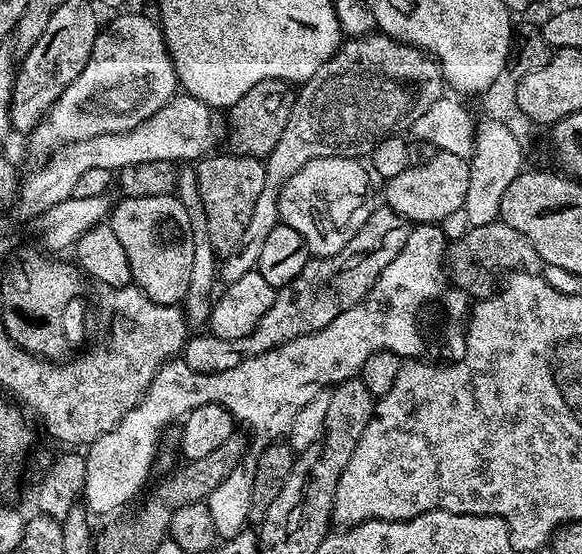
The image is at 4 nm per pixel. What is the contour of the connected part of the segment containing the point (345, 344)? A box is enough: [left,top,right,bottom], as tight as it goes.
[83,224,471,516]

